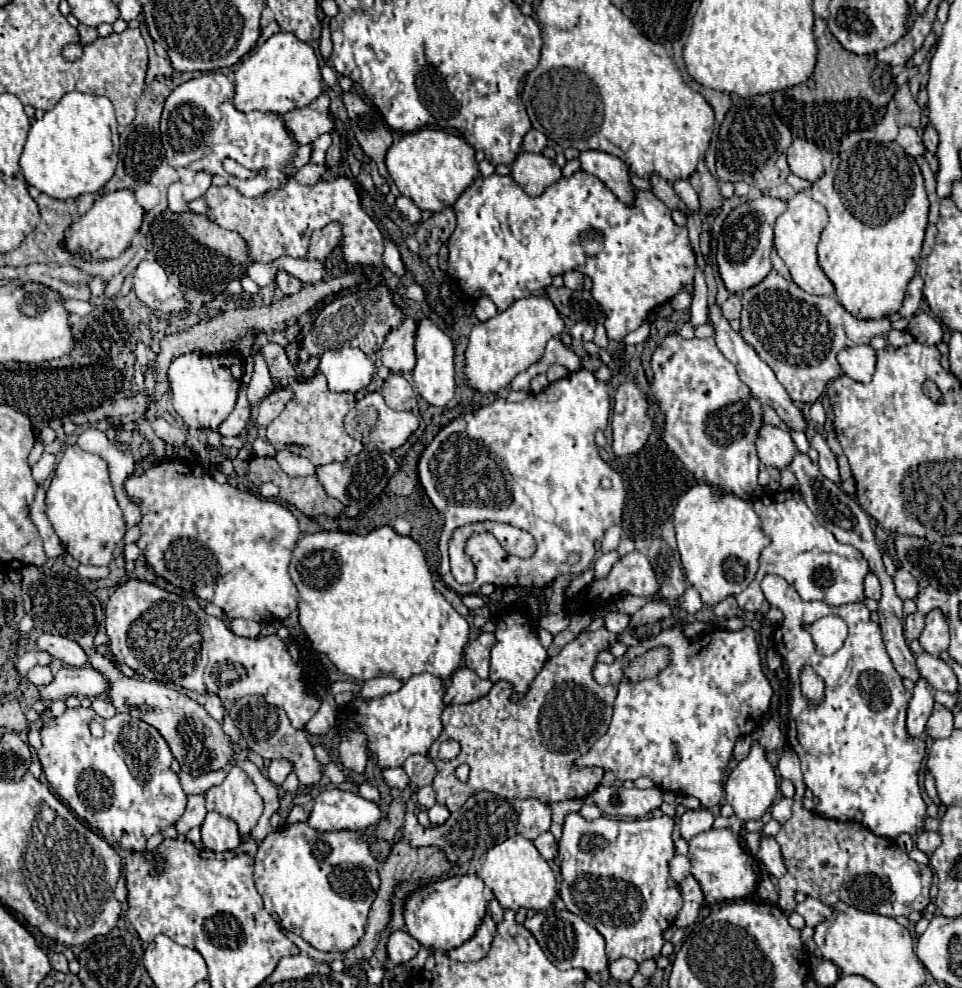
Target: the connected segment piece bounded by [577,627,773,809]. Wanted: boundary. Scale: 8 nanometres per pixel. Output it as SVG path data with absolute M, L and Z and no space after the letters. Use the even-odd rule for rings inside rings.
M745 627L741 631L725 631L717 629L701 635L703 641L689 641L683 637L681 629L661 631L657 637L641 641L639 647L629 647L621 659L615 659L613 665L597 663L593 669L593 677L601 685L618 686L613 721L607 733L595 743L595 747L585 753L577 765L601 765L605 771L613 771L619 781L649 777L661 791L681 791L683 795L695 797L701 801L701 807L713 809L723 799L723 773L731 759L731 751L735 741L757 729L763 713L769 709L773 689L761 669L759 647L755 639L755 631ZM655 647L667 647L671 651L669 665L651 679L643 679L637 683L627 681L625 667L636 657Z

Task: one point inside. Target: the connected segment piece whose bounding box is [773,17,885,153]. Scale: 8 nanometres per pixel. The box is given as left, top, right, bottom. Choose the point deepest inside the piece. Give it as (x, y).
(837, 99)

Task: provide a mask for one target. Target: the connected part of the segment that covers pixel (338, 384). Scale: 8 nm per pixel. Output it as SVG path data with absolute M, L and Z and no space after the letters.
M355 347L325 351L319 361L319 371L327 377L327 387L335 393L357 393L371 383L373 363Z

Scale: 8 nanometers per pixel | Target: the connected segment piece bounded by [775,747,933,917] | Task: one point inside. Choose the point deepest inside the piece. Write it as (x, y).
(828, 860)

